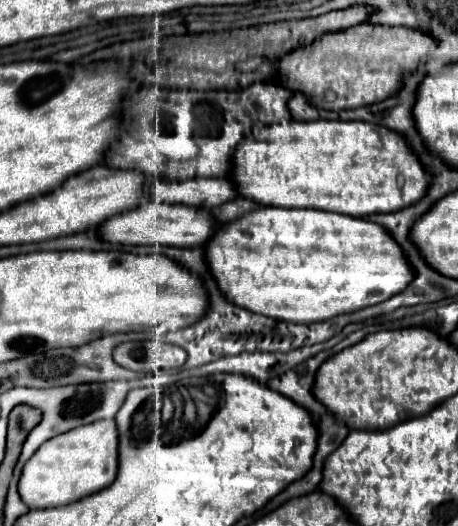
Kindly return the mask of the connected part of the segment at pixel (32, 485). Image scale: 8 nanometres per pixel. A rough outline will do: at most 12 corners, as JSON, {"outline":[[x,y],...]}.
{"outline":[[94,421],[24,465],[30,509],[74,503],[118,473],[118,427]]}

